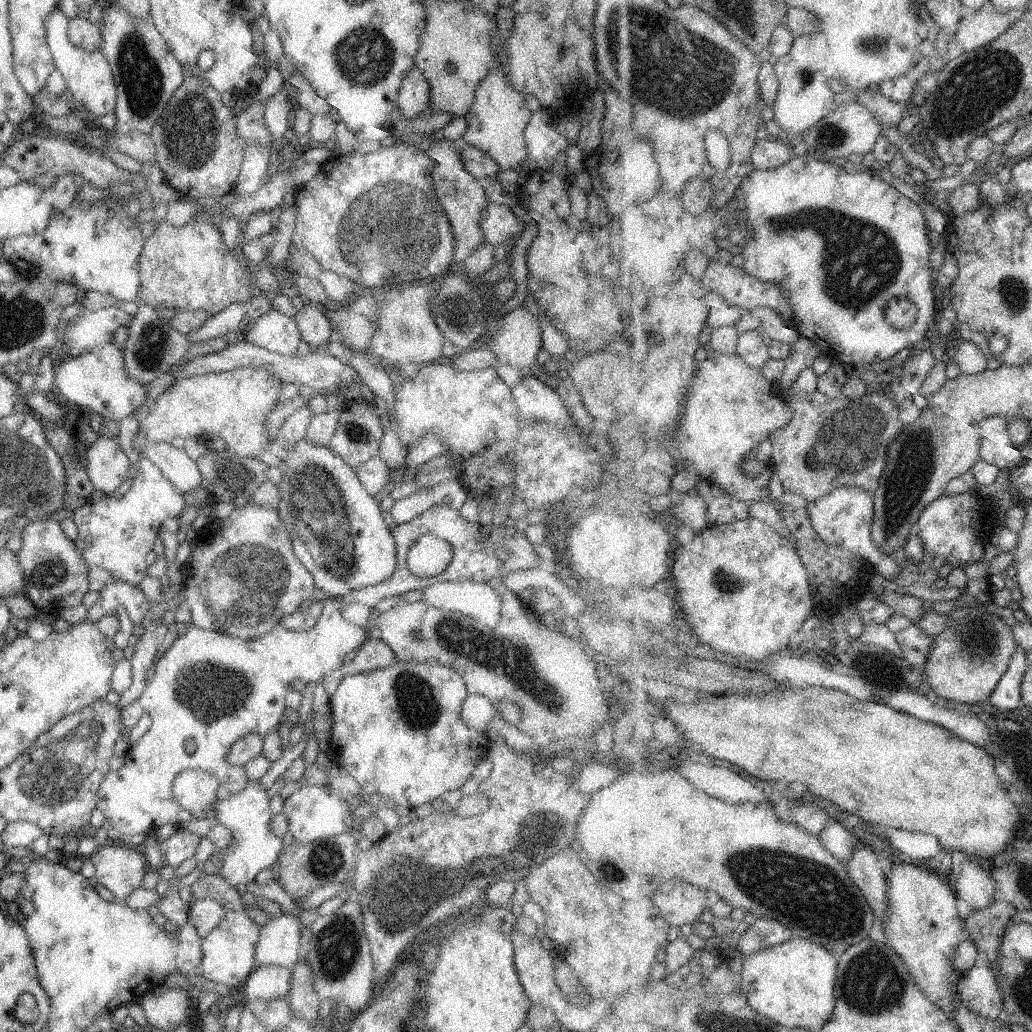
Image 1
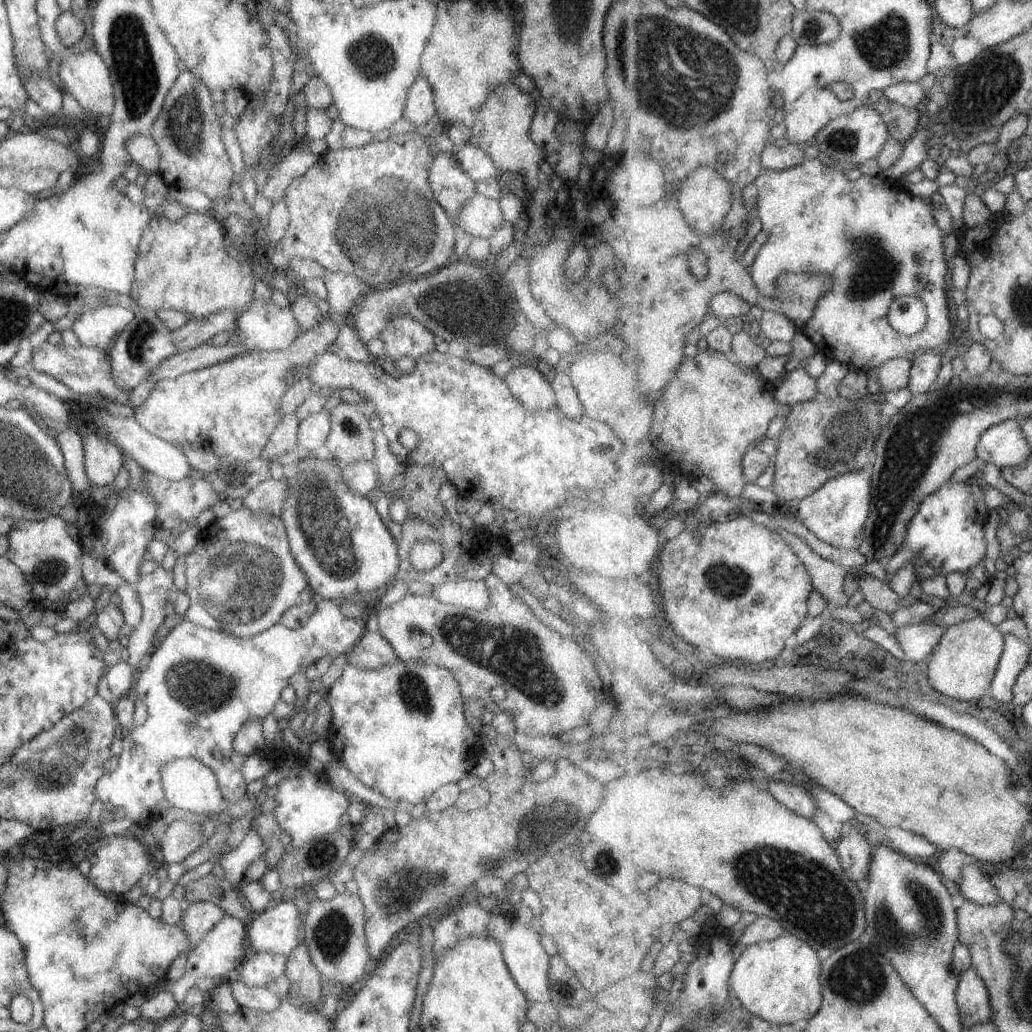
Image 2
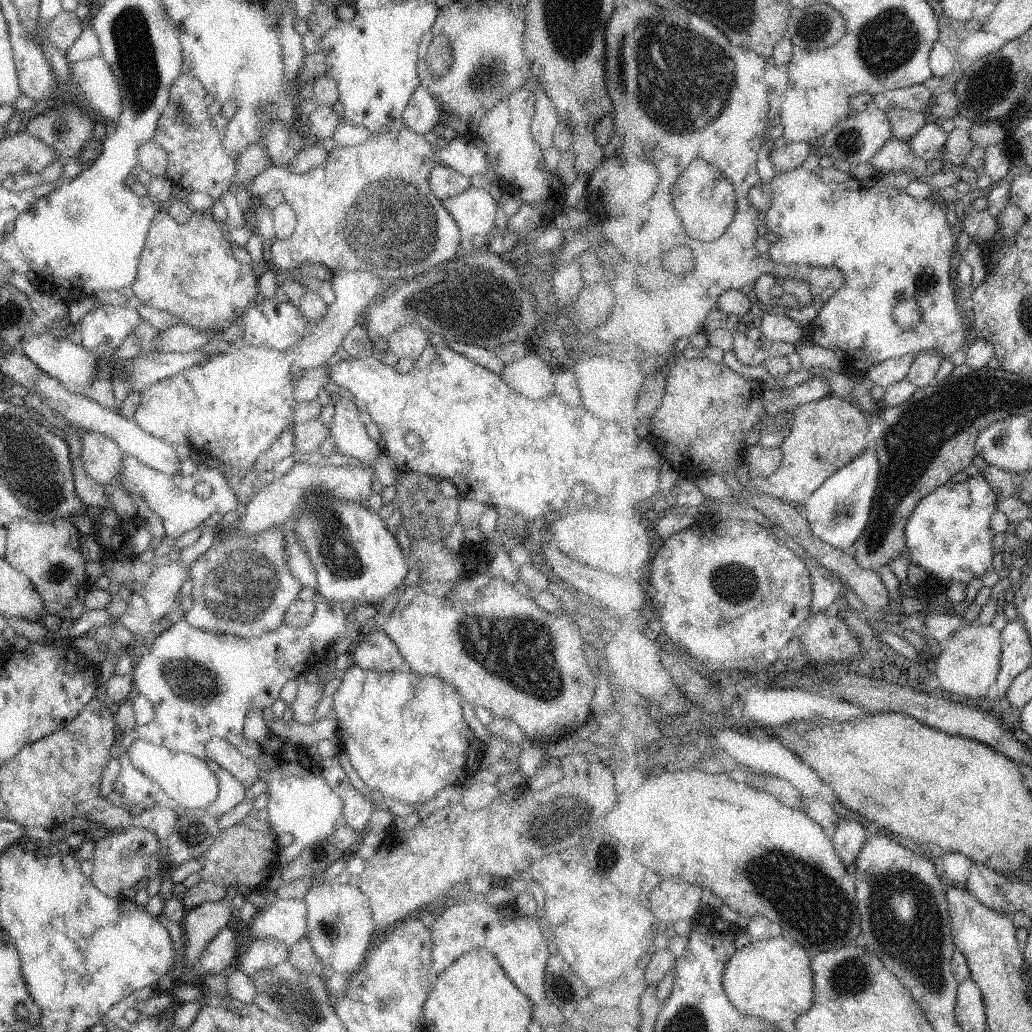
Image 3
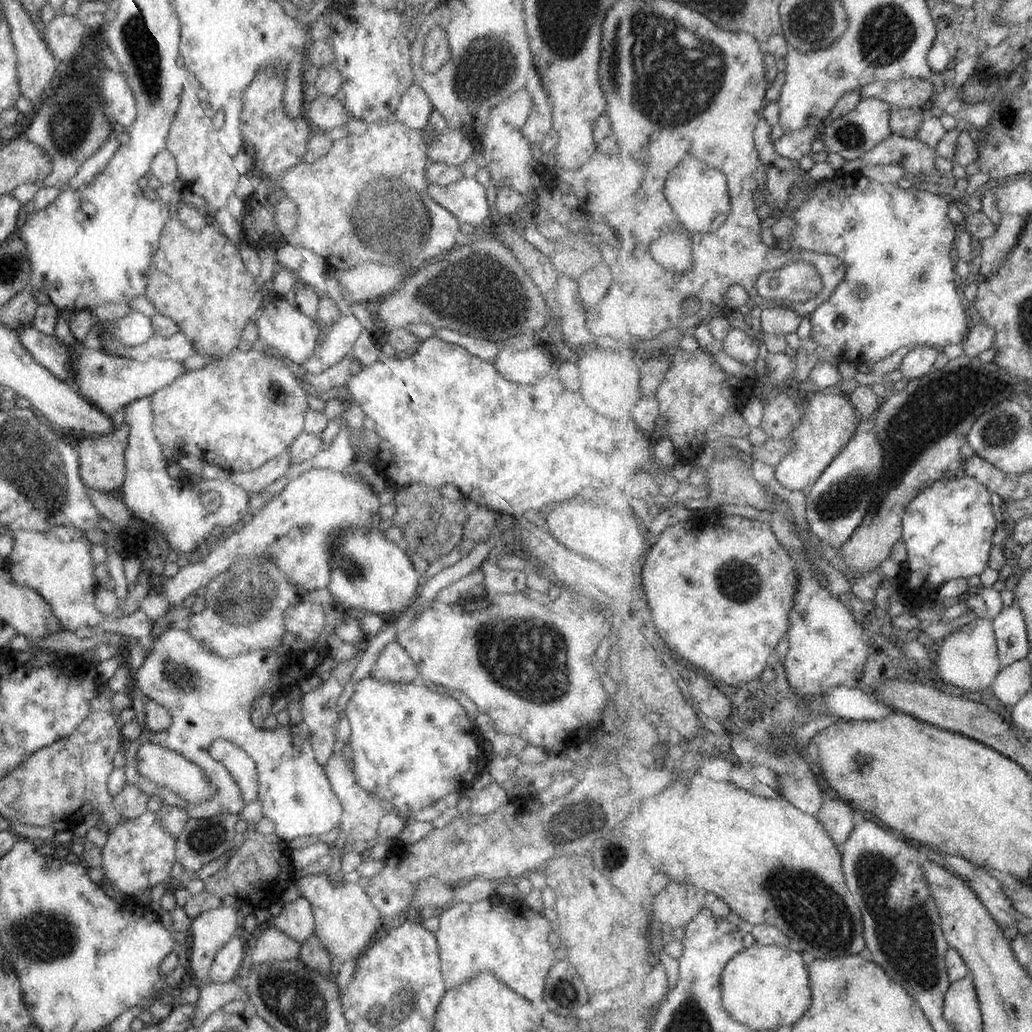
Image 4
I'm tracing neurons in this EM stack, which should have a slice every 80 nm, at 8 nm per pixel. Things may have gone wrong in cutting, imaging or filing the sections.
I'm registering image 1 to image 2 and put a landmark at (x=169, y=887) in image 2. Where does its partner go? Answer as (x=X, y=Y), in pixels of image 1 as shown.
(x=175, y=890)

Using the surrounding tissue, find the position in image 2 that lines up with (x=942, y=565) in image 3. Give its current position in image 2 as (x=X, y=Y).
(x=942, y=565)

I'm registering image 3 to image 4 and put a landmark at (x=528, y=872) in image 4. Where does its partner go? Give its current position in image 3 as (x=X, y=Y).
(x=523, y=866)

